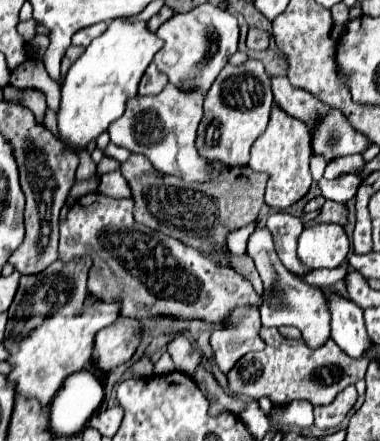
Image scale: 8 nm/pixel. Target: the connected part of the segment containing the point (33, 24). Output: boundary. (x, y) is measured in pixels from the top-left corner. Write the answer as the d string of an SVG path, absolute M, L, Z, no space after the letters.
M27 20L27 22L19 22L17 26L19 34L22 34L25 41L31 41L37 34L37 20Z

